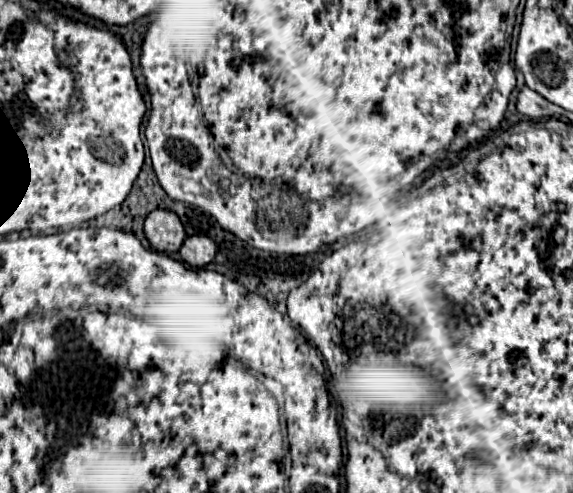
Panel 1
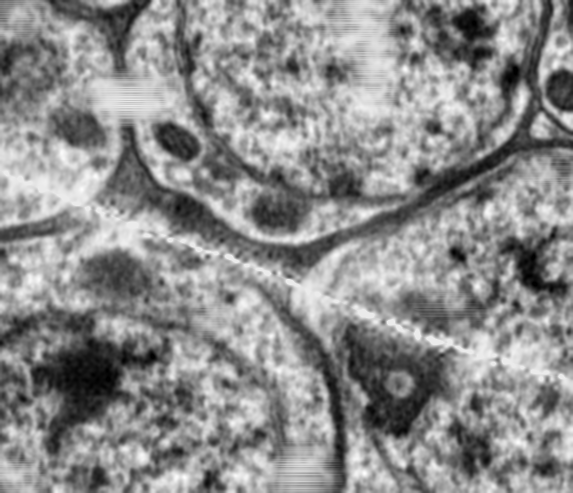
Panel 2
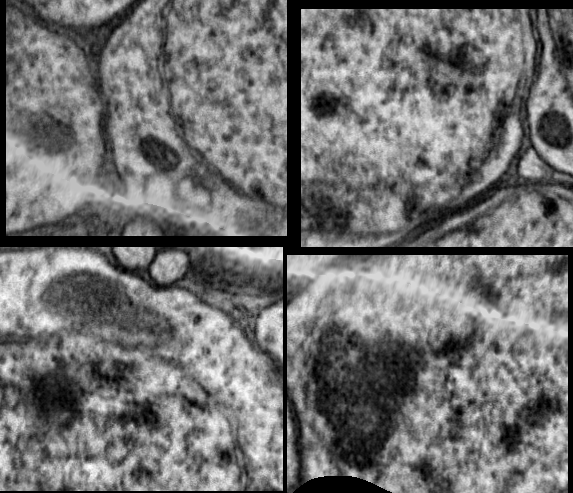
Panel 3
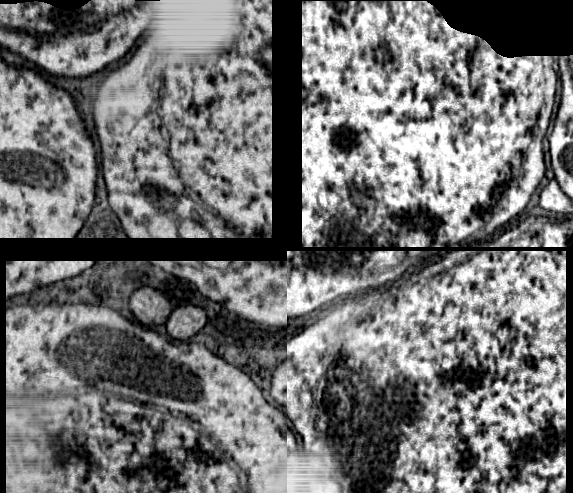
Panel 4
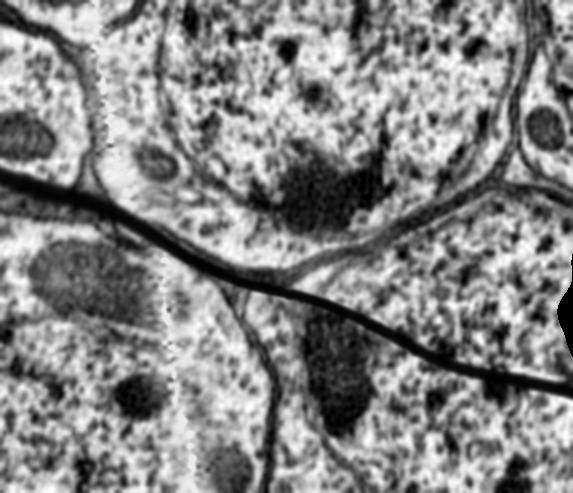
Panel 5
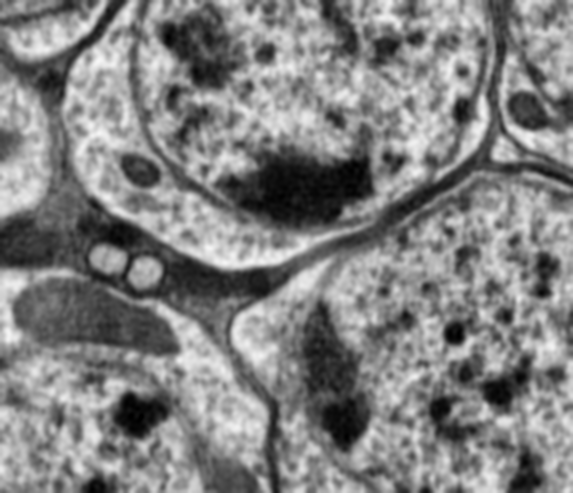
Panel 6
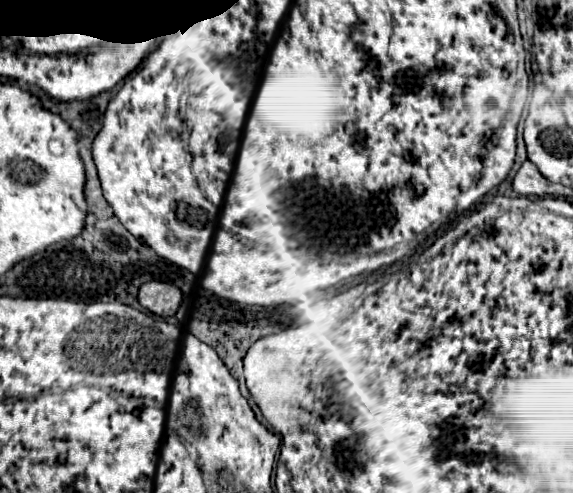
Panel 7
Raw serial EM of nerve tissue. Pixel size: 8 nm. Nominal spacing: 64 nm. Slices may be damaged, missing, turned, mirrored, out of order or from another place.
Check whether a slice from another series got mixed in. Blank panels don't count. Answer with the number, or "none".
none

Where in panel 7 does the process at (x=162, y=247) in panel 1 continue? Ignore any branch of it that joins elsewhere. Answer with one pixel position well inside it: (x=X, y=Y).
(x=160, y=298)

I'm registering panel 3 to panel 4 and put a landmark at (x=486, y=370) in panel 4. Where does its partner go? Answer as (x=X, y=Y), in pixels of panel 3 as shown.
(x=480, y=339)

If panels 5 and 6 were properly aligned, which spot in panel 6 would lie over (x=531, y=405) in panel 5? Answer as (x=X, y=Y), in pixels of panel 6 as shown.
(x=537, y=406)

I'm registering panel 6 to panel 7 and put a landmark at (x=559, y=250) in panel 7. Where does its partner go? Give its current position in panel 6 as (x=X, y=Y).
(x=534, y=219)

